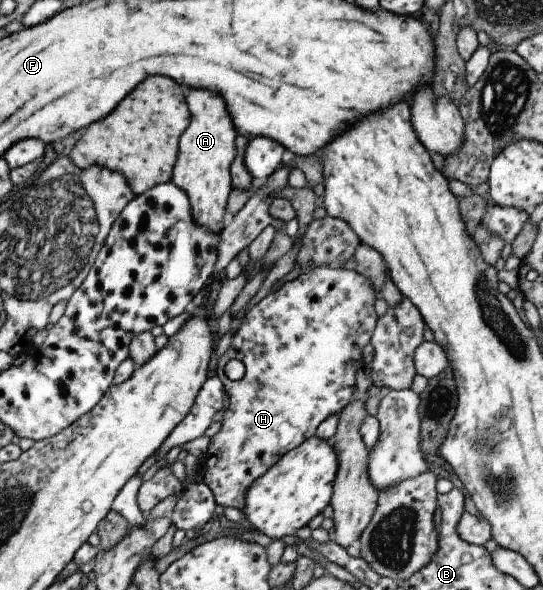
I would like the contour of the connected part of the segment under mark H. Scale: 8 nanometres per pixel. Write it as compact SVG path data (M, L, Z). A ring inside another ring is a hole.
M314 267L308 272L300 274L291 280L291 282L285 282L282 286L275 290L275 292L270 292L263 298L259 300L257 304L253 304L249 310L246 310L243 320L241 320L241 325L238 330L232 335L231 343L229 347L221 357L218 358L217 363L212 369L212 374L216 375L221 382L224 394L227 397L227 408L223 411L221 426L217 430L216 434L211 436L209 440L209 446L205 453L198 459L198 477L197 481L205 484L211 493L213 494L214 502L223 508L235 508L236 510L241 510L243 508L243 496L247 492L249 484L253 484L255 478L263 475L283 454L290 452L300 446L305 440L313 437L315 435L316 429L323 420L327 419L327 416L338 416L338 414L353 400L355 397L355 374L357 370L363 366L361 348L366 344L370 343L370 338L374 330L376 321L378 320L377 314L374 310L374 302L377 299L375 294L373 294L373 288L369 288L369 283L365 280L365 277L353 270L344 270L342 267L331 268L331 267ZM230 359L236 359L243 364L245 368L245 374L240 380L231 381L227 379L224 372L224 366Z

